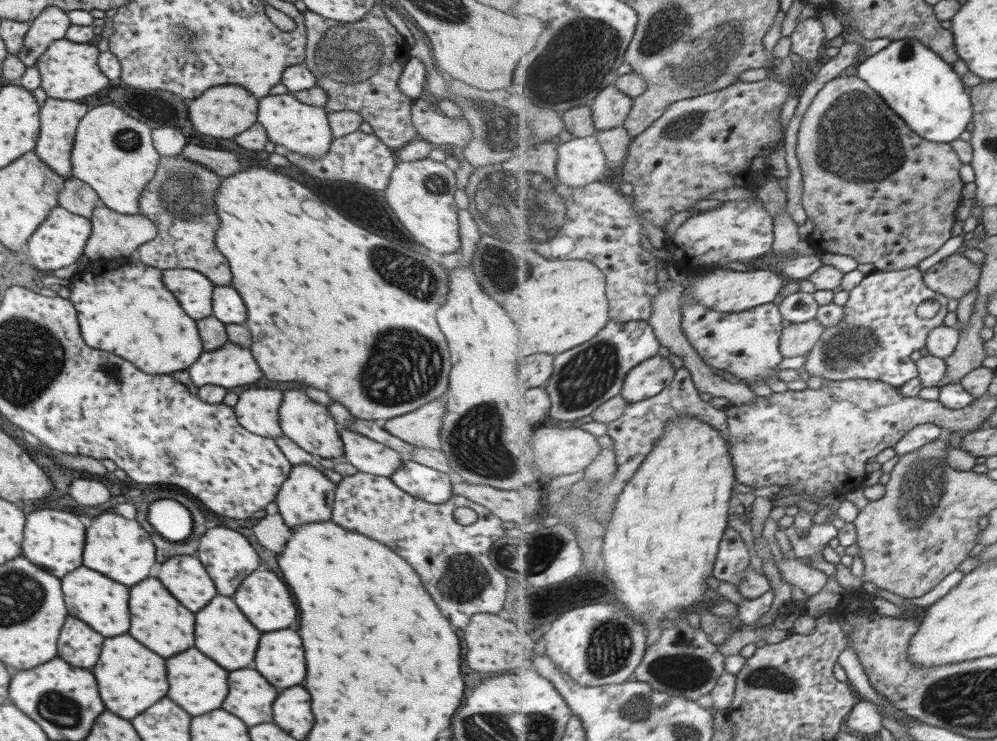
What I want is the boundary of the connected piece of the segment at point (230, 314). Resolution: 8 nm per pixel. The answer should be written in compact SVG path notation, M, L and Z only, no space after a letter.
M214 286L211 295L212 315L224 325L241 324L245 320L245 306L237 292L229 286Z

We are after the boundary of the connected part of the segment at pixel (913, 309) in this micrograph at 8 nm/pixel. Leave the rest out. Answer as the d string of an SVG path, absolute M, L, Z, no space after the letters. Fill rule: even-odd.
M917 267L894 271L874 269L857 288L849 292L843 320L835 327L826 327L824 336L808 354L805 371L809 375L822 376L824 380L867 378L886 382L899 389L912 378L920 376L918 364L911 354L925 350L929 333L943 325L948 300L947 296L927 286L924 273ZM931 299L939 301L939 311L930 319L919 318L919 304Z

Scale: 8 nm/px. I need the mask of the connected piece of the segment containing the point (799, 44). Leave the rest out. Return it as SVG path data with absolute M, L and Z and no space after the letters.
M816 16L801 21L790 38L793 53L799 55L804 62L815 60L821 54L825 42L823 22Z

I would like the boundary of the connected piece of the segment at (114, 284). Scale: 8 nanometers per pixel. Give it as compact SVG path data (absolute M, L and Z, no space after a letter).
M135 255L98 260L93 266L90 271L72 276L68 285L68 299L87 346L121 356L141 372L152 375L170 375L195 362L203 352L198 330L195 322L183 314L173 294L165 290L161 269L147 266Z

